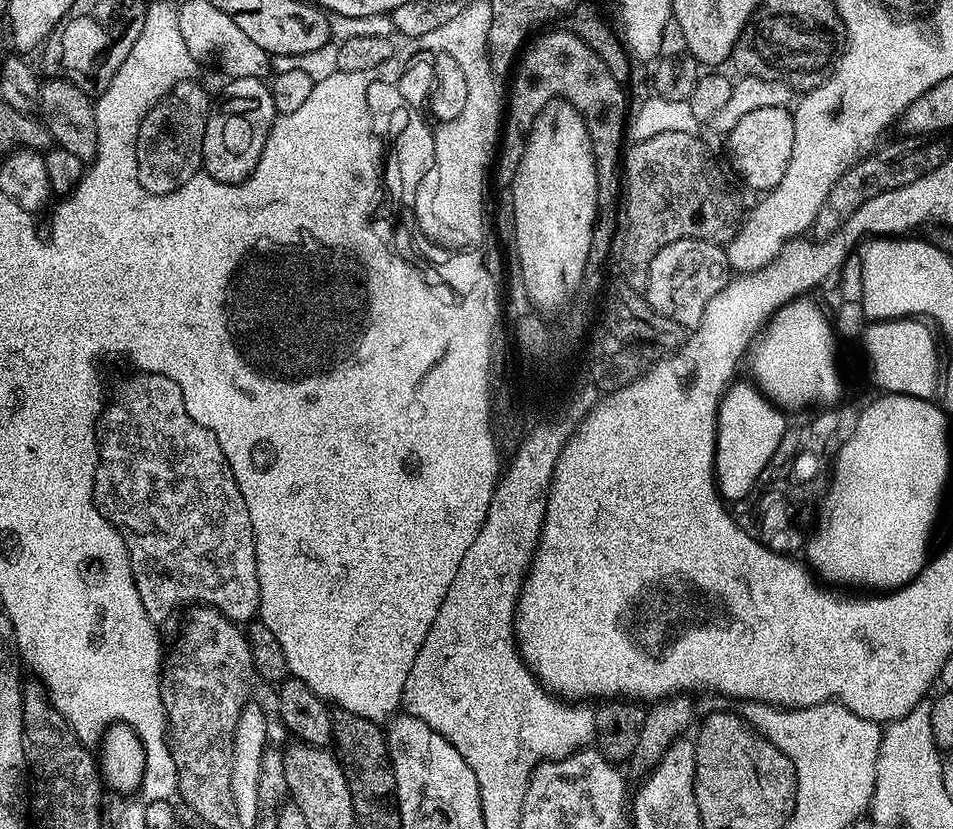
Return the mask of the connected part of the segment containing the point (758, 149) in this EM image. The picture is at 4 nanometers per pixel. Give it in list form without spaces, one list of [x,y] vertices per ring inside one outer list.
[[[767,107],[747,113],[726,134],[728,160],[735,172],[753,191],[765,192],[782,180],[793,153],[794,140],[790,137],[793,113],[786,107]]]

